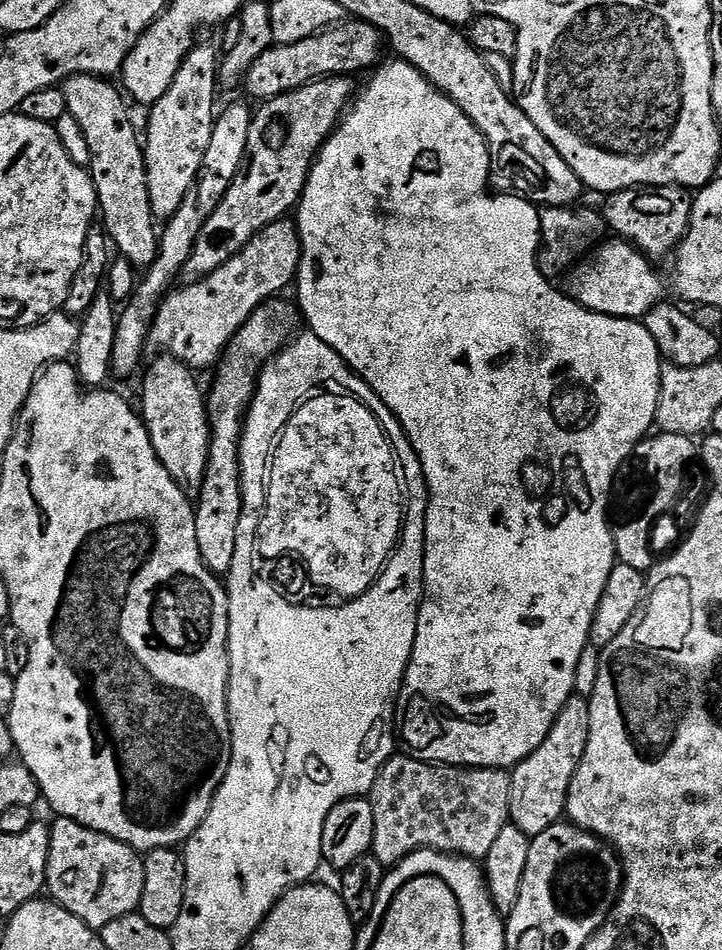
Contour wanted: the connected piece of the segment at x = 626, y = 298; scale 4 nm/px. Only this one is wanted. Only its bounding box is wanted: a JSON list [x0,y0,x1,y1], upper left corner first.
[566,238,664,320]

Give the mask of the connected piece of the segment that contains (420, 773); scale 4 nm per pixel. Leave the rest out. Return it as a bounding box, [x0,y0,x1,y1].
[370,754,512,866]

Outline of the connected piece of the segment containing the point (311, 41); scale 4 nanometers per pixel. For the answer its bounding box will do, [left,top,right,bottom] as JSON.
[242,19,385,102]

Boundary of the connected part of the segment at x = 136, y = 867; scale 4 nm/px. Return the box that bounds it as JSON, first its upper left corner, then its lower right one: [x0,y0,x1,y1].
[46,818,144,930]

